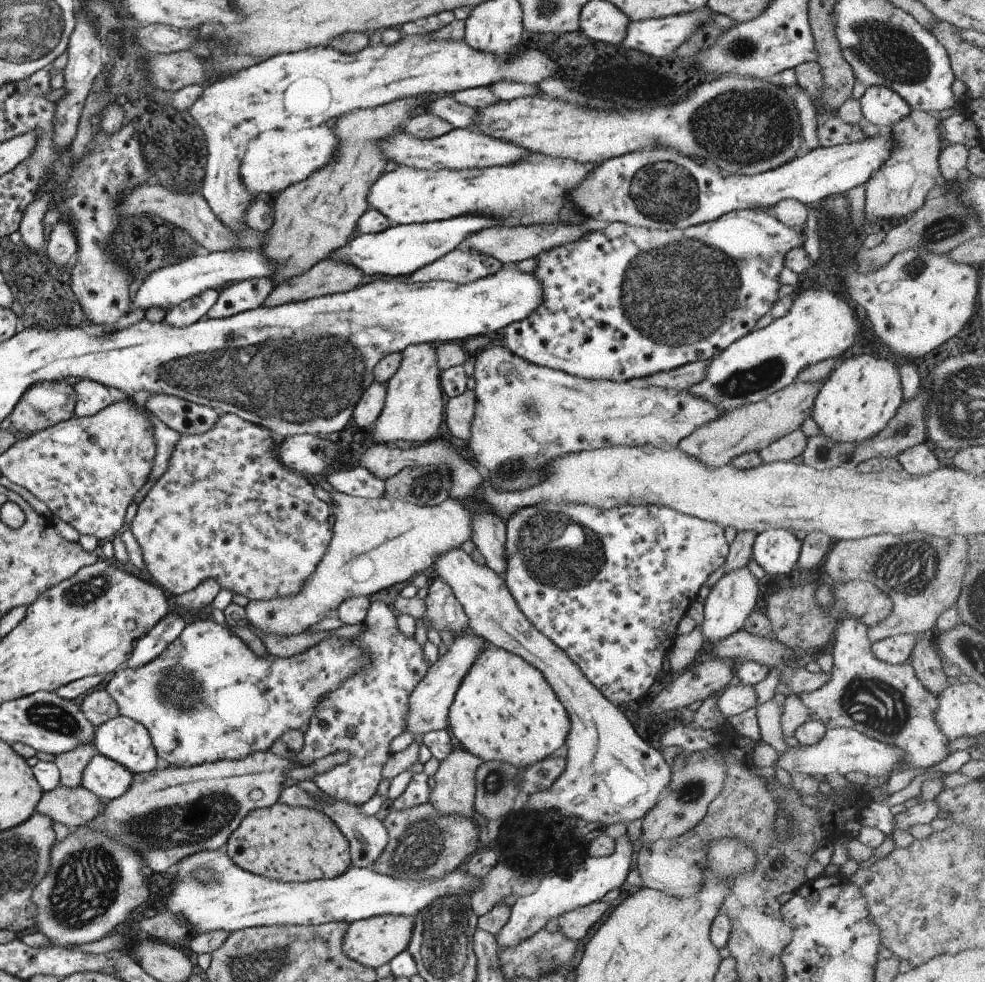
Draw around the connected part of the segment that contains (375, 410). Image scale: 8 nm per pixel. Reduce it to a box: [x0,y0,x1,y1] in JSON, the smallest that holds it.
[352,382,387,430]

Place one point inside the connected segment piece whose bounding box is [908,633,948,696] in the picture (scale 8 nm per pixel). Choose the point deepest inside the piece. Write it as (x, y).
(927, 665)

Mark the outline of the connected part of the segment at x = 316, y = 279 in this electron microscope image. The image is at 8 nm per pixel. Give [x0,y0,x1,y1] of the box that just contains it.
[263,257,364,307]

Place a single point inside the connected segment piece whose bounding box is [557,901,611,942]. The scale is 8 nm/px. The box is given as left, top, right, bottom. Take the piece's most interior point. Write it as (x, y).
(575, 924)

